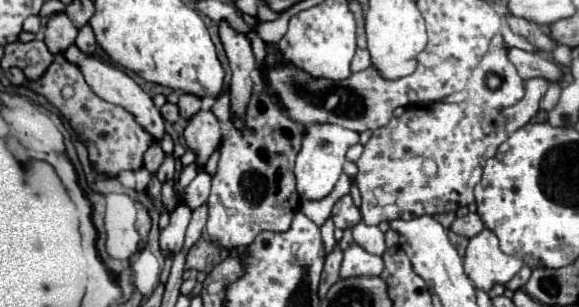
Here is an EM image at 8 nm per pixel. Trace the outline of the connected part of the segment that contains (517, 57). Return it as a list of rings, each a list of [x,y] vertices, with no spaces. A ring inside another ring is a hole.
[[[508,48],[508,58],[516,66],[518,74],[524,80],[546,78],[546,80],[556,82],[556,80],[562,78],[560,66],[542,58],[540,52],[526,52],[526,50],[520,50],[520,48]]]

